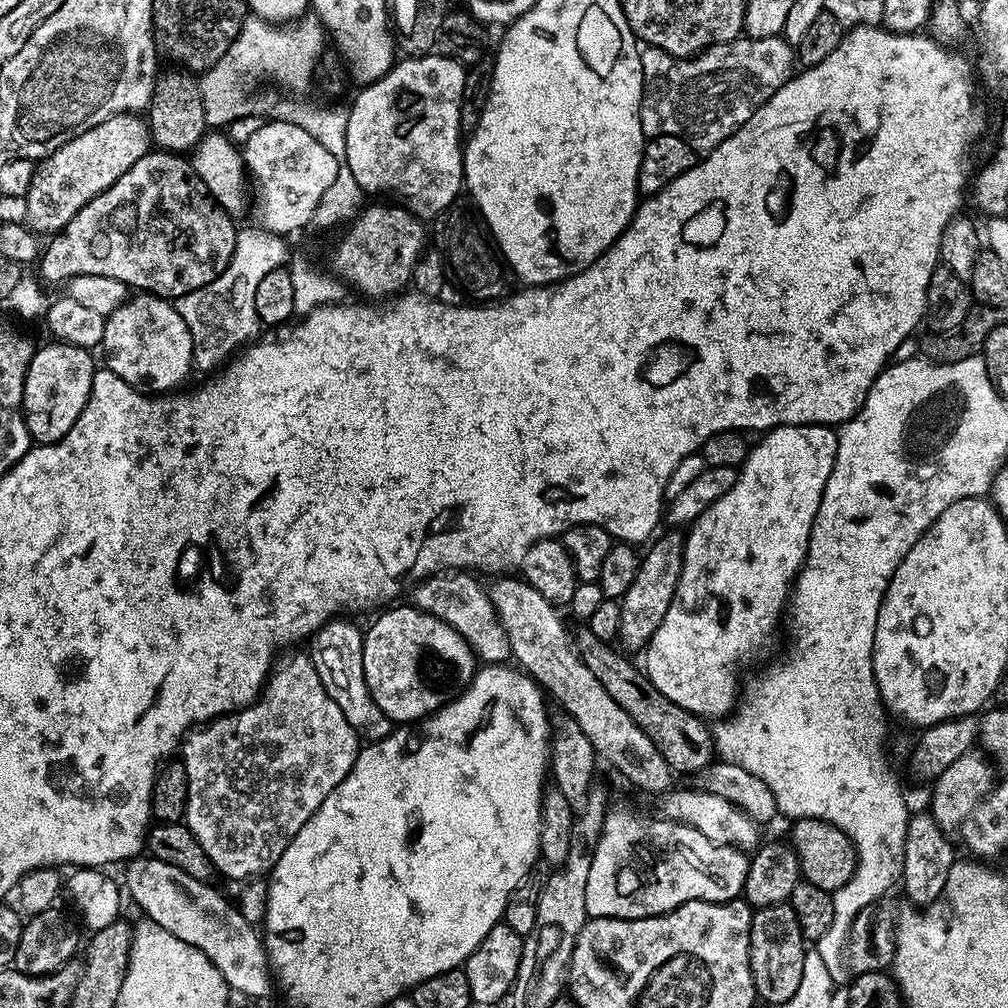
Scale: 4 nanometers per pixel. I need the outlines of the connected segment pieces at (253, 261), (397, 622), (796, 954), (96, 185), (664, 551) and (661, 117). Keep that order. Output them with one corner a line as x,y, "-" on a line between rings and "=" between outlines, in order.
241,227
236,233
236,254
232,257
232,263
226,266
226,270
214,282
202,286
198,290
190,290
190,294
182,294
175,297
174,303
178,314
182,314
182,322
186,322
186,330
190,330
192,339
192,362
197,369
211,373
228,363
233,356
237,355
245,346
252,343
257,336
261,335
262,325
254,308
254,294
258,286
270,270
285,267
290,260
290,251
283,235
267,232
264,228
=
415,606
396,607
381,611
381,616
366,628
362,646
362,670
366,686
374,702
378,702
382,714
386,714
393,722
423,720
425,716
437,712
443,704
455,700
468,687
476,674
478,657
462,638
462,634
458,634
458,630
451,628
446,621
=
791,903
775,904
753,911
750,926
750,970
757,997
761,1001
783,1006
787,1000
794,998
798,985
802,983
805,951
802,926
798,924
798,914
794,914
=
127,112
106,118
106,122
98,122
98,126
70,138
70,142
36,164
30,190
22,200
24,212
28,215
28,227
37,234
61,232
70,218
82,210
82,206
118,182
118,178
122,178
122,174
126,174
138,158
146,155
153,144
147,119
143,115
=
680,530
668,531
672,532
661,531
647,545
648,553
645,551
640,557
638,575
634,577
634,583
630,586
630,590
626,590
626,594
619,599
622,610
622,626
618,640
619,643
625,644
623,647
629,653
636,651
639,653
648,647
648,643
652,641
652,635
656,633
658,626
662,626
662,618
666,618
666,610
670,610
670,602
674,602
676,597
684,565
686,536
=
783,35
766,38
741,38
728,44
716,44
687,58
666,54
660,48
645,47
640,54
644,93
640,103
640,121
645,137
673,136
682,138
697,152
713,152
726,138
730,138
780,87
794,75
794,48

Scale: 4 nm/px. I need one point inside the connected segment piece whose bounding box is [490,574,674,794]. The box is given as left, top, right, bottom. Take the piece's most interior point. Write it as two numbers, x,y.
542,647

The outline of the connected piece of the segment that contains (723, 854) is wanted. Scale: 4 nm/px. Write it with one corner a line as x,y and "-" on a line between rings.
609,807
604,832
594,850
590,874
586,879
585,910
589,917
637,920
673,912
678,906
691,900
721,904
727,900
735,900
743,893
749,857
741,849
715,844
710,842
710,838
706,838
706,834
698,834
698,830
690,826
656,816
643,816
632,808

